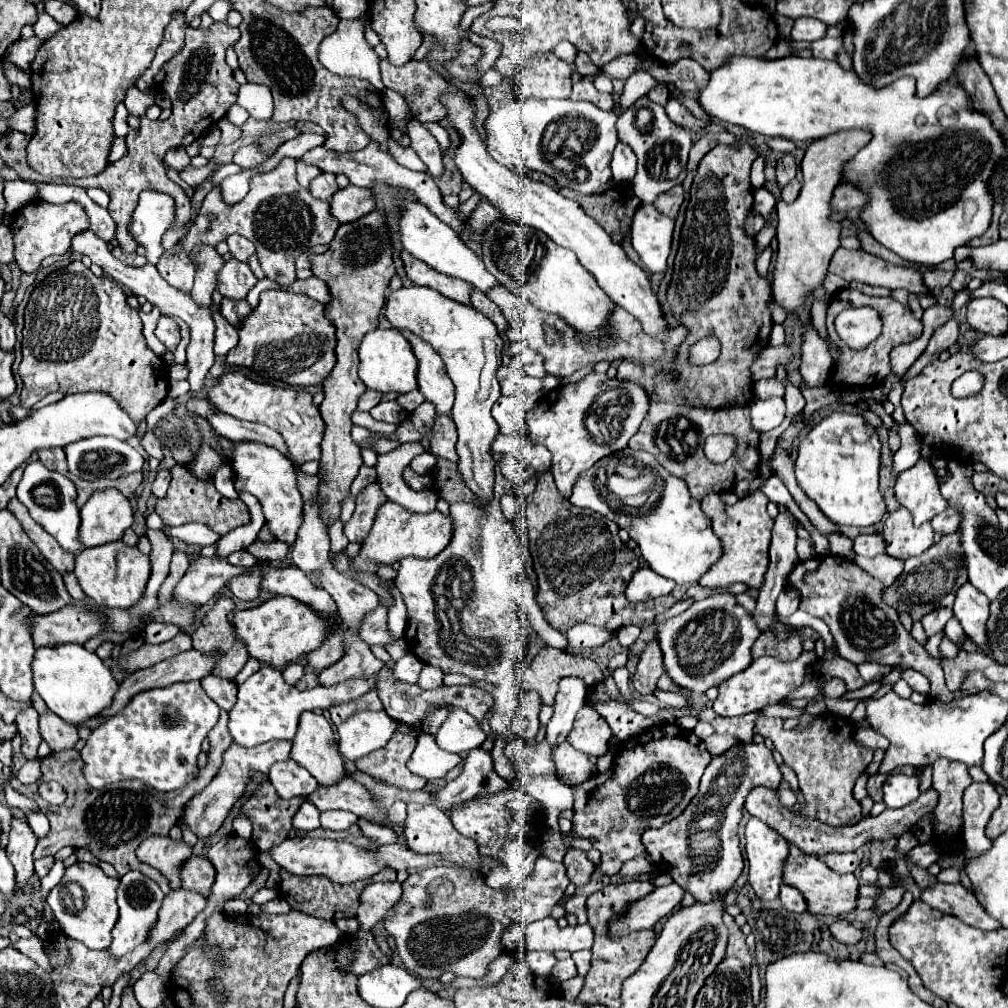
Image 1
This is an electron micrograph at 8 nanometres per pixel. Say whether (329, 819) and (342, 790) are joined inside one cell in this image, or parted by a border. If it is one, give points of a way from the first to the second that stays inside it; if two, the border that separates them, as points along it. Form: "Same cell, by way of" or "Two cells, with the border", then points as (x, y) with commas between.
Two cells, with the border (320, 812), (328, 810), (345, 810), (352, 811), (353, 813), (355, 813), (355, 815), (358, 815), (358, 817)

